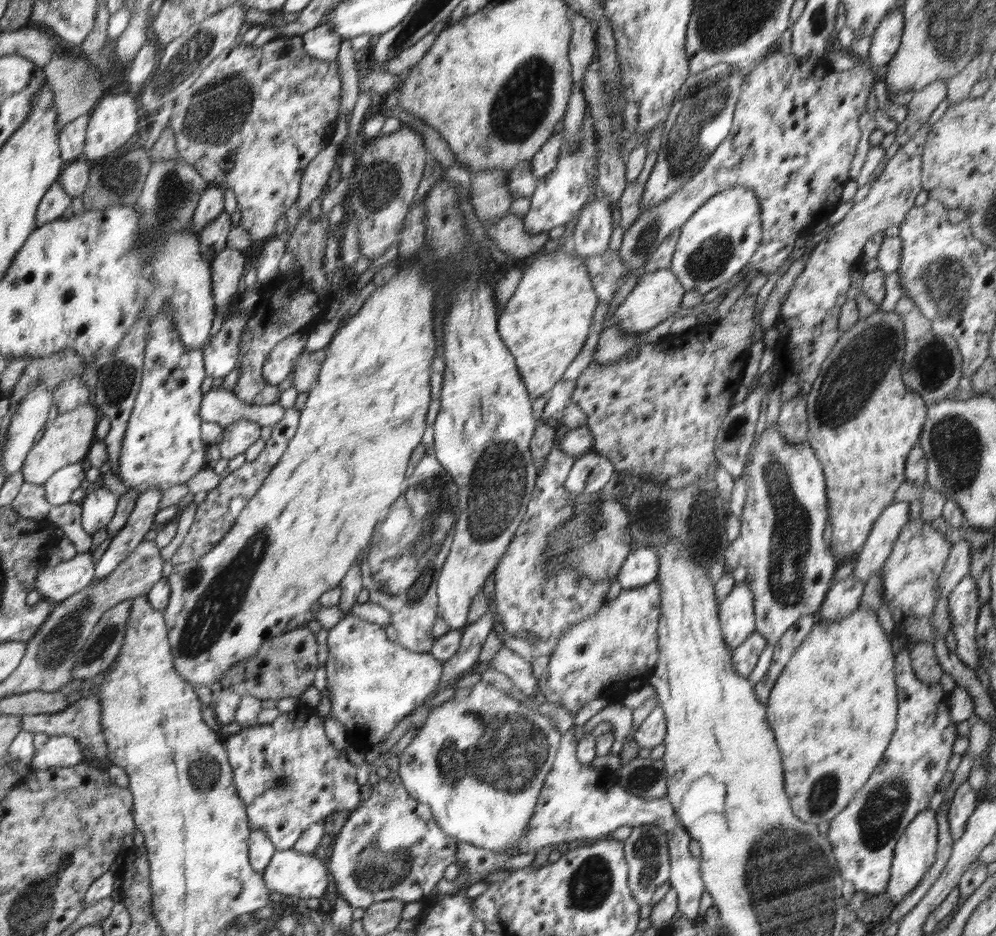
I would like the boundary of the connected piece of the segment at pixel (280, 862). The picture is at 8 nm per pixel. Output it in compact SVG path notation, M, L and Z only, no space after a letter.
M294 847L288 850L275 850L268 867L262 872L268 890L282 895L294 895L297 899L319 898L328 888L326 864L316 854L304 854Z

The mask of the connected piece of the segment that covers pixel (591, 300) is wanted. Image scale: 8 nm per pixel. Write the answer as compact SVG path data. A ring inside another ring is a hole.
M557 242L542 248L520 263L524 268L522 280L500 312L497 324L498 334L515 358L533 401L549 393L582 350L598 300L584 262L575 254L566 254L563 246L556 246Z

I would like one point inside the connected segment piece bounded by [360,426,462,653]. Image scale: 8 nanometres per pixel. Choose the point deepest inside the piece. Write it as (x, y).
(400, 571)

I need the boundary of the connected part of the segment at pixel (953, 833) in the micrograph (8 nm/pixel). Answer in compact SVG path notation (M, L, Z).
M968 782L956 790L948 811L950 836L954 840L959 839L965 831L968 818L978 806L976 805L976 798L978 798L977 791L973 790Z

